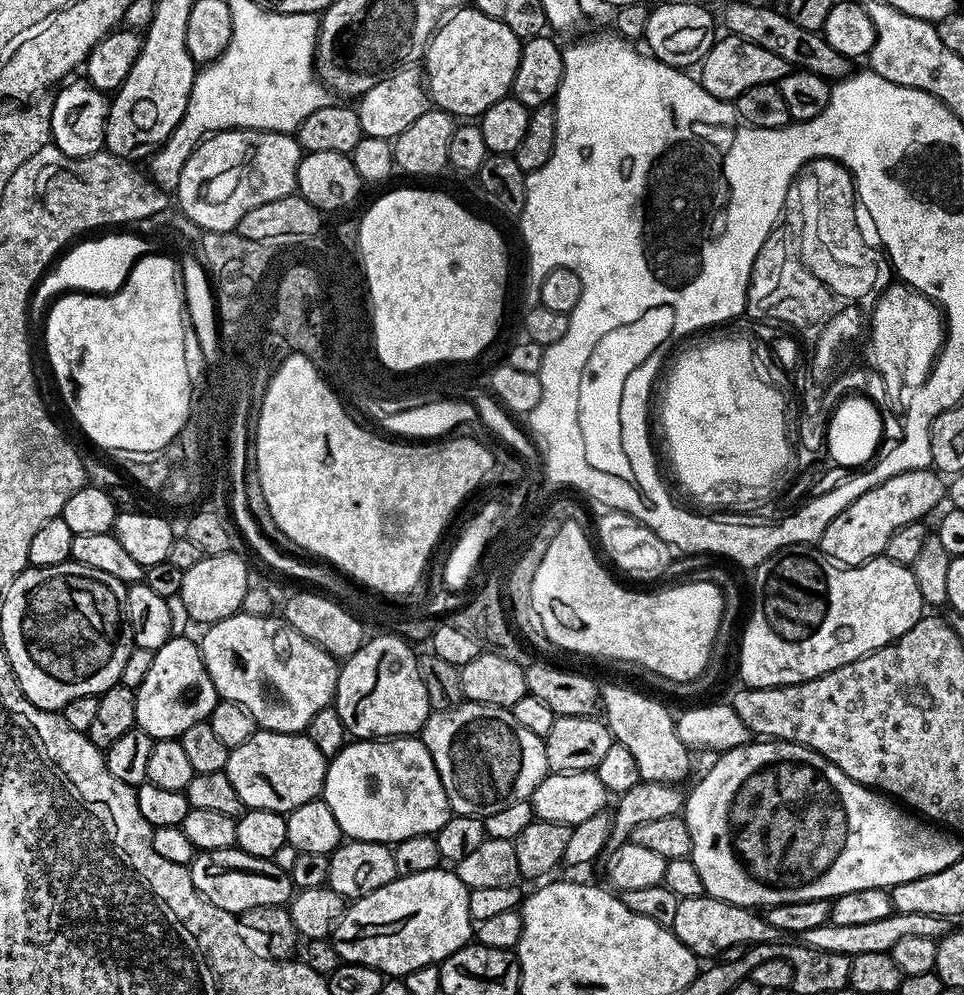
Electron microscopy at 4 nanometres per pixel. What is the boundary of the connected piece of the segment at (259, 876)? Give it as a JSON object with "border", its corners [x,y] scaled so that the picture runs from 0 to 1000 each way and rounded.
{"border":[[[250,852],[204,855],[197,869],[201,890],[222,911],[242,919],[263,915],[268,911],[288,913],[298,910],[305,899],[303,883],[281,864],[263,862]]]}

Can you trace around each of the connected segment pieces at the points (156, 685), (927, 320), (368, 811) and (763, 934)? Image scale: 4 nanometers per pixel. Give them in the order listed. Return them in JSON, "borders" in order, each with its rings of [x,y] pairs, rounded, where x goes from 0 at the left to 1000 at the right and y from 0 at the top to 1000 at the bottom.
{"borders":[[[[179,638],[163,655],[156,674],[141,692],[141,731],[156,738],[159,745],[182,744],[207,724],[215,724],[226,701],[212,668],[212,658],[202,642]]],[[[929,284],[918,288],[916,294],[917,302],[914,302],[907,320],[909,357],[912,359],[913,370],[916,371],[925,401],[935,403],[940,392],[949,389],[959,380],[963,362],[967,361],[971,346],[975,345],[975,320],[960,298],[941,293],[941,290],[934,289]]],[[[391,742],[358,748],[352,758],[340,764],[334,802],[342,814],[346,814],[346,822],[351,822],[351,830],[358,841],[404,850],[410,850],[421,842],[449,839],[467,819],[459,782],[454,782],[454,774],[442,750],[432,742]]],[[[733,898],[724,903],[705,904],[703,916],[699,918],[699,931],[696,934],[698,939],[724,963],[730,963],[730,961],[743,963],[753,955],[753,951],[767,949],[784,951],[780,949],[793,949],[803,941],[803,935],[787,916],[749,907]]]]}

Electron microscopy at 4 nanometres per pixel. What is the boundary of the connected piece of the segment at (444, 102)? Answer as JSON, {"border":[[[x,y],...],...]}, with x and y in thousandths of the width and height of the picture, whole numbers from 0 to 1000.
{"border":[[[493,6],[474,8],[448,33],[438,61],[447,104],[467,114],[470,119],[496,119],[505,109],[512,107],[512,103],[530,93],[533,70],[537,70],[540,43],[539,37],[529,30],[529,26],[521,26],[521,22],[500,14]]]}

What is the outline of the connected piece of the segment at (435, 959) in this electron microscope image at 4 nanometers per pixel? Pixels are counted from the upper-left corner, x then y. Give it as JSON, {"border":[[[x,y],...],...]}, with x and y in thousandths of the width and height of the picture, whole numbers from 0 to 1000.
{"border":[[[457,870],[438,878],[412,880],[400,890],[379,901],[372,901],[358,912],[355,923],[346,931],[342,942],[346,955],[359,969],[388,971],[402,983],[418,983],[434,971],[455,969],[467,959],[480,953],[492,941],[492,926],[485,906],[487,892],[474,882],[472,875]]]}

